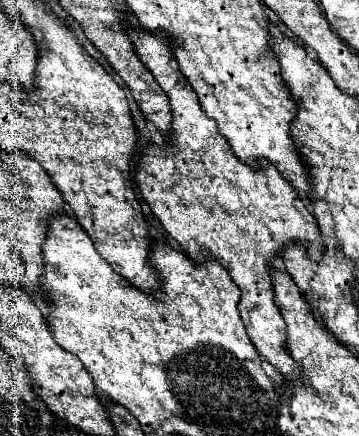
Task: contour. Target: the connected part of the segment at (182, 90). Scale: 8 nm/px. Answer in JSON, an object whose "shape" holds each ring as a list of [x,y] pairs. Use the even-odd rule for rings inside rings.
{"shape":[[[132,24],[126,28],[138,58],[144,62],[148,70],[152,70],[156,82],[160,88],[170,96],[170,108],[172,108],[172,138],[166,140],[166,150],[160,150],[156,144],[150,144],[138,162],[136,180],[140,184],[142,196],[156,214],[156,218],[162,222],[166,232],[180,244],[180,248],[188,254],[188,258],[196,264],[204,264],[208,256],[214,256],[214,260],[224,266],[234,280],[234,284],[242,292],[242,304],[240,304],[240,316],[244,320],[246,332],[260,352],[262,358],[266,358],[270,364],[276,366],[276,370],[290,382],[298,382],[304,378],[302,366],[292,360],[288,348],[286,348],[286,322],[274,304],[274,288],[272,288],[272,274],[270,268],[274,268],[274,262],[280,260],[280,252],[288,244],[300,244],[306,250],[306,256],[314,262],[324,258],[324,242],[322,234],[318,230],[318,224],[312,216],[312,212],[306,208],[306,202],[296,194],[296,190],[278,174],[276,168],[266,166],[264,170],[254,170],[246,162],[242,162],[230,148],[228,140],[220,134],[216,120],[212,120],[198,102],[196,92],[192,92],[192,86],[180,72],[172,52],[168,38],[160,32],[140,32]]]}

